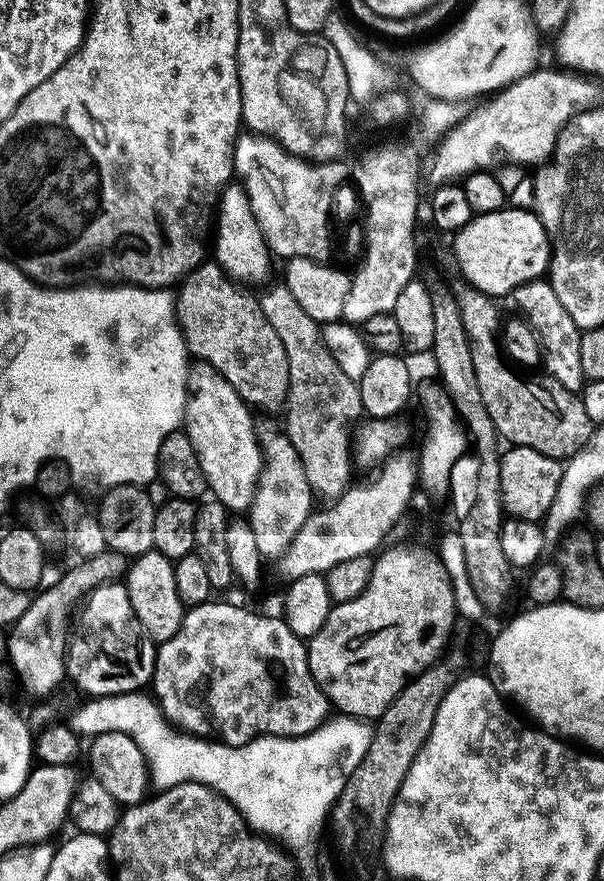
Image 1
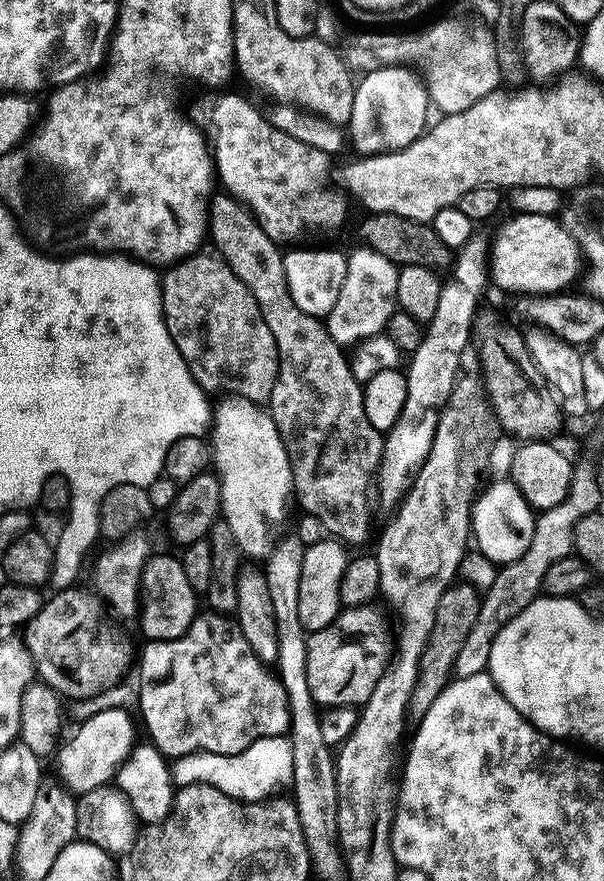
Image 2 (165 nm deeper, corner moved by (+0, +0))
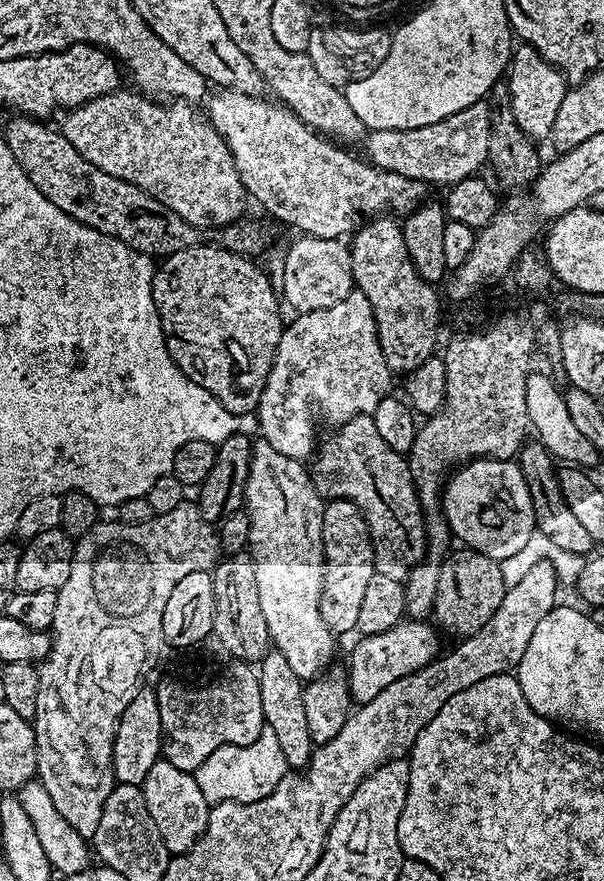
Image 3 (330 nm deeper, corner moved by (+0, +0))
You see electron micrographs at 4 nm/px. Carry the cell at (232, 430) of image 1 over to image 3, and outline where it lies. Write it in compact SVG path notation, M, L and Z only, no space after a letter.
M263 438L252 445L252 460L244 487L243 507L248 513L248 548L256 564L259 601L269 627L271 643L290 662L290 670L307 682L325 671L329 652L336 648L337 637L322 622L320 595L324 577L324 543L322 542L322 514L325 501L312 484L309 469L286 454L278 454L274 446Z

